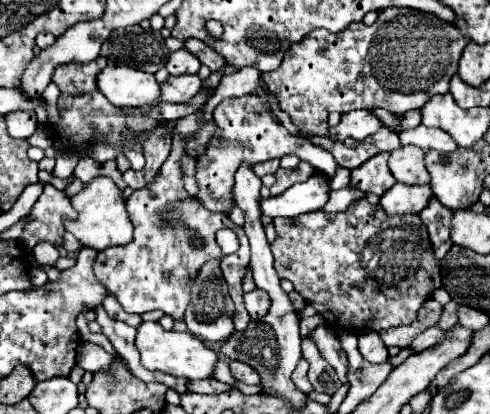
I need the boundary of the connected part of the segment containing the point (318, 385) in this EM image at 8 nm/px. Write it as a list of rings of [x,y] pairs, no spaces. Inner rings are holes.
[[[308,337],[302,339],[302,355],[304,355],[304,359],[310,363],[308,381],[312,383],[314,391],[334,395],[342,383],[340,383],[340,379],[336,377],[336,371],[328,365],[328,361],[320,355],[318,347],[316,347]]]

